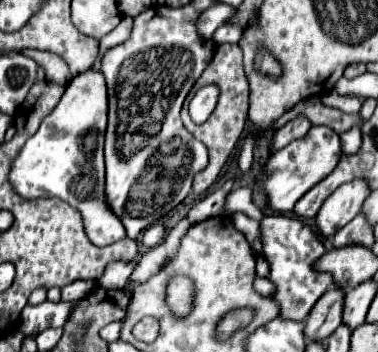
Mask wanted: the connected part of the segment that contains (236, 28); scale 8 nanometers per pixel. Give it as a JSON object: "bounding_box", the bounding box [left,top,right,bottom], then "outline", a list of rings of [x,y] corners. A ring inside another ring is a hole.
{"bounding_box":[213,23,243,45],"outline":[[[229,23],[229,25],[223,25],[221,29],[217,29],[217,33],[213,35],[213,41],[217,41],[217,45],[221,45],[221,43],[237,45],[241,35],[243,35],[243,27],[239,23]]]}

